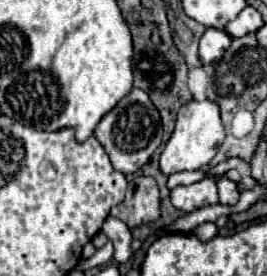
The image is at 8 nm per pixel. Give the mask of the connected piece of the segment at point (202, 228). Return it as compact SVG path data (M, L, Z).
M203 223L203 225L199 225L197 229L193 229L193 233L197 233L197 237L199 237L201 241L207 241L207 239L213 239L213 237L219 233L219 229L217 229L215 223Z

